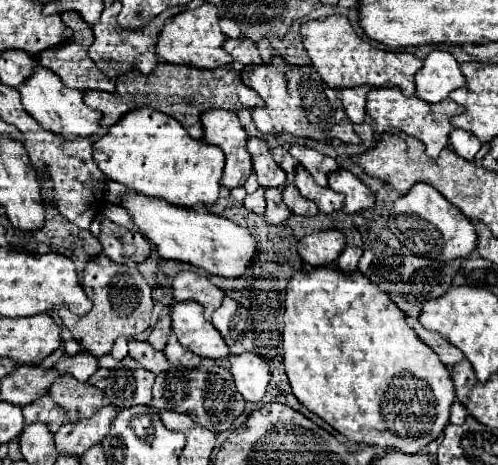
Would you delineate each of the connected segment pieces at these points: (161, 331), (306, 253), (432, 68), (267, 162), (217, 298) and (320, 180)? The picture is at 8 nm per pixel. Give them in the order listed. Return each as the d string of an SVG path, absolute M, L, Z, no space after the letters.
M164 313L164 315L158 319L156 327L152 329L152 333L150 333L148 341L152 341L152 347L156 347L156 349L160 349L160 351L162 351L162 349L164 349L164 345L166 345L166 341L168 341L170 331L172 331L170 313Z
M328 229L328 231L314 231L298 241L298 253L300 257L318 267L318 265L332 265L342 249L346 247L346 235L338 229Z
M432 51L424 59L424 67L416 73L416 95L428 103L438 103L450 95L450 91L464 87L460 65L448 51Z
M250 137L246 143L246 149L252 155L258 183L262 187L284 187L286 173L276 165L276 161L272 161L272 153L270 153L268 143L258 137Z
M180 271L172 283L176 301L198 301L204 307L204 317L210 321L214 309L220 307L222 297L226 295L222 289L210 283L208 277L198 275L194 271Z
M294 143L290 147L290 155L310 171L310 175L314 177L314 181L318 185L328 185L326 175L338 169L338 163L332 157L322 155L318 151L314 151L310 147L304 147L304 145L298 145L298 143Z

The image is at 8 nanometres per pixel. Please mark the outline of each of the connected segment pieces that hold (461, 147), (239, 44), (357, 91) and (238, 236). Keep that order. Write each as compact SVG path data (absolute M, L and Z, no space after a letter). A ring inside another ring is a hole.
M454 129L450 135L450 147L460 157L472 161L482 145L480 145L480 141L476 141L476 137L472 137L472 133L464 133L464 129Z
M246 37L226 39L224 49L234 57L234 61L240 61L242 65L258 65L262 61L256 43L246 39Z
M368 85L340 89L344 111L346 111L346 115L352 123L362 123L364 121L364 107L366 107L366 93L368 91L370 91Z
M126 191L120 199L122 199L120 205L128 211L138 231L156 247L162 259L192 263L196 267L206 269L210 275L240 277L244 275L244 269L250 265L258 249L258 243L248 233L248 229L214 213L200 213L194 209L178 207L164 199L138 195L134 191Z

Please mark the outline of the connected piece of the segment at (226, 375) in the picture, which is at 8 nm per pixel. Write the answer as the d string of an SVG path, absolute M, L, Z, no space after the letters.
M204 359L204 363L196 369L170 369L160 375L156 375L154 387L152 387L152 407L154 409L172 409L178 413L190 413L196 417L196 421L214 431L222 433L228 431L234 419L244 411L246 401L236 393L232 375L228 369L218 367L212 359Z

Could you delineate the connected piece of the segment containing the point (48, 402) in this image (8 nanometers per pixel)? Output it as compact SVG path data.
M46 393L44 397L40 397L40 401L32 401L32 405L24 405L22 411L24 411L26 423L34 423L34 421L46 423L52 433L56 433L58 427L68 421L64 409L60 409L60 405L56 405L52 401L50 393Z

